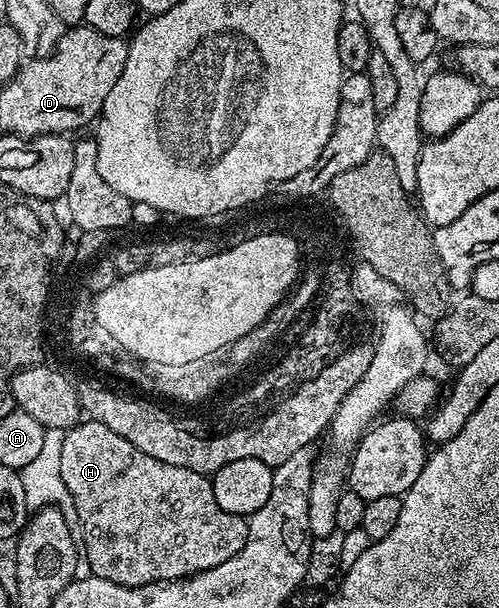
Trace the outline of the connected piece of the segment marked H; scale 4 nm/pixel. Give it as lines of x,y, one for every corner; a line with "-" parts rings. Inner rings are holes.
91,420
77,422
64,435
60,463
62,464
62,480
74,500
76,522
78,527
80,526
81,535
79,534
79,537
82,539
82,558
83,561
84,558
88,561
88,566
92,569
89,571
95,577
105,578
114,584
122,584
123,586
172,582
175,578
190,578
193,574
200,574
204,570
209,570
230,560
230,556
237,554
246,544
248,518
239,514
227,514
218,504
218,500
214,500
214,488
205,475
186,468
174,468
174,464
162,464
162,460
154,460
154,456
146,456
146,452
134,448
134,444
130,444
130,440
122,440
122,436
118,436
118,432
110,432
110,428
106,428
106,424
98,424

